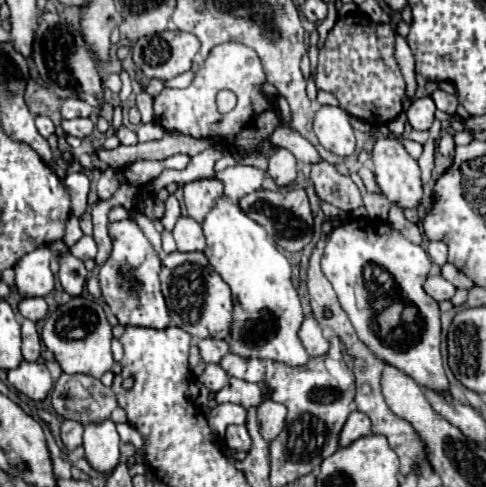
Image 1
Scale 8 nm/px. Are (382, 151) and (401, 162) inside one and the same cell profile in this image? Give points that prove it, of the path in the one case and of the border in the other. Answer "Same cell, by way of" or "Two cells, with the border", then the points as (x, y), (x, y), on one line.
Same cell, by way of (389, 159)

